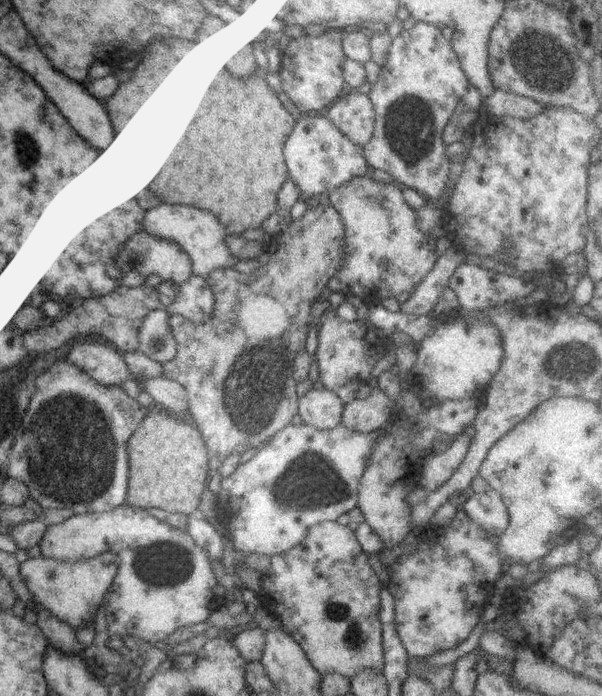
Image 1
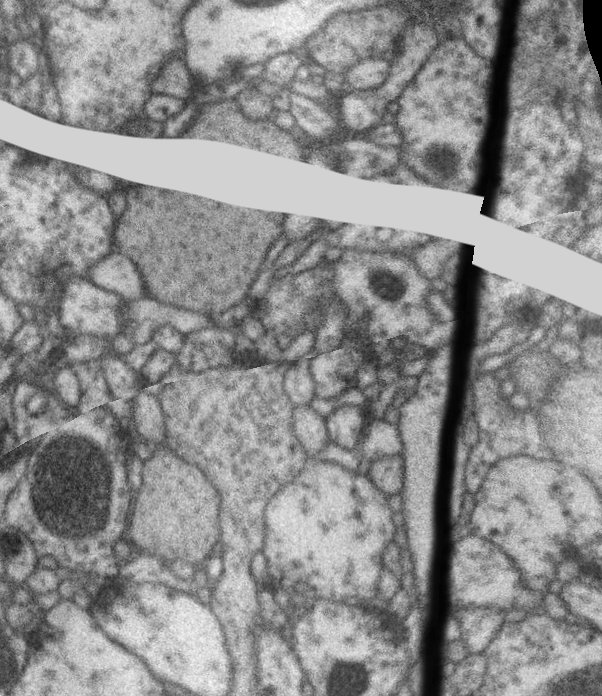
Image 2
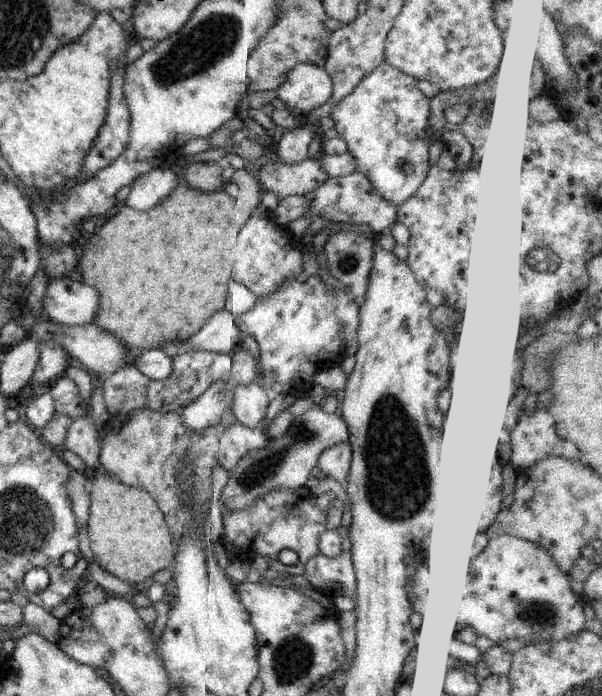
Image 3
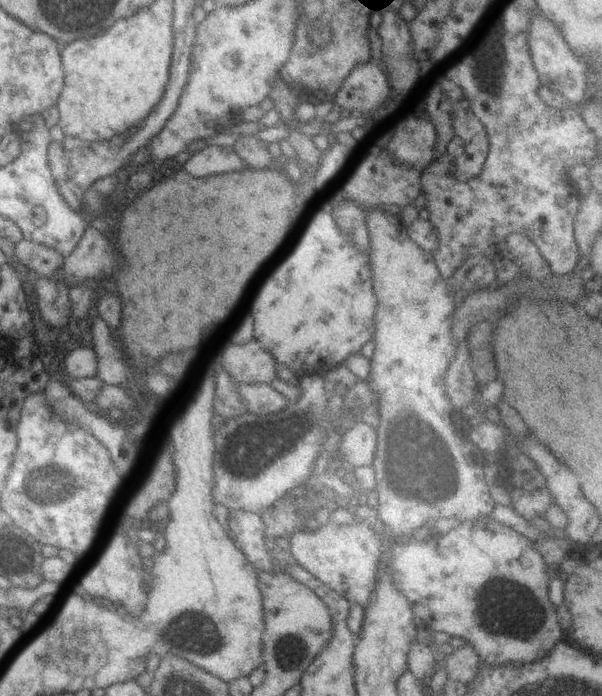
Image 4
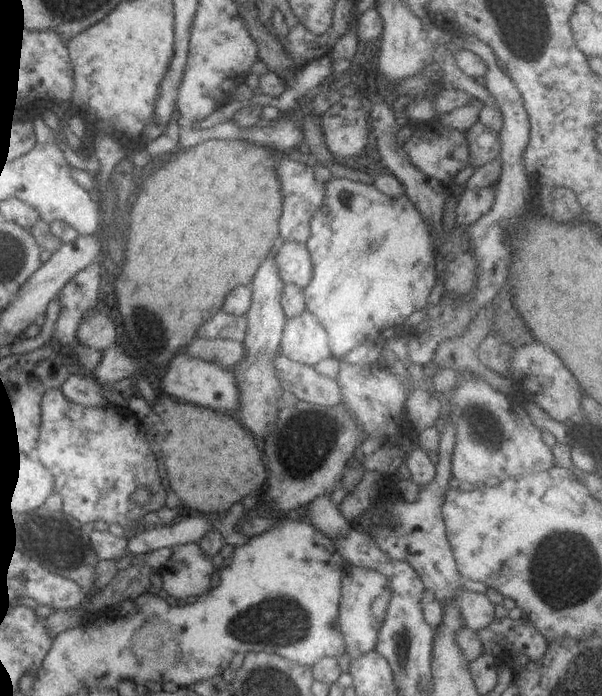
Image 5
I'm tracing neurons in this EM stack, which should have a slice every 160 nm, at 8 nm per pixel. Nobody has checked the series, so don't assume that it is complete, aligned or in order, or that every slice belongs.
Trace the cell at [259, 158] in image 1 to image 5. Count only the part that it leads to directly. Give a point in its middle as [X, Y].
[201, 226]

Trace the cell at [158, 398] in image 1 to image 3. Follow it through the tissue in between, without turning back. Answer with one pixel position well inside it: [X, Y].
[81, 437]

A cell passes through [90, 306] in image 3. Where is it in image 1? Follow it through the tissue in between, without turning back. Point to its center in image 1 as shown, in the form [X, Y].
[200, 234]

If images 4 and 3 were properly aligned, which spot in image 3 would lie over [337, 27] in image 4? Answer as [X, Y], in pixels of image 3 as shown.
[283, 25]

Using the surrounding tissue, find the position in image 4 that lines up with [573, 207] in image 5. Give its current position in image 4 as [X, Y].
[528, 246]

